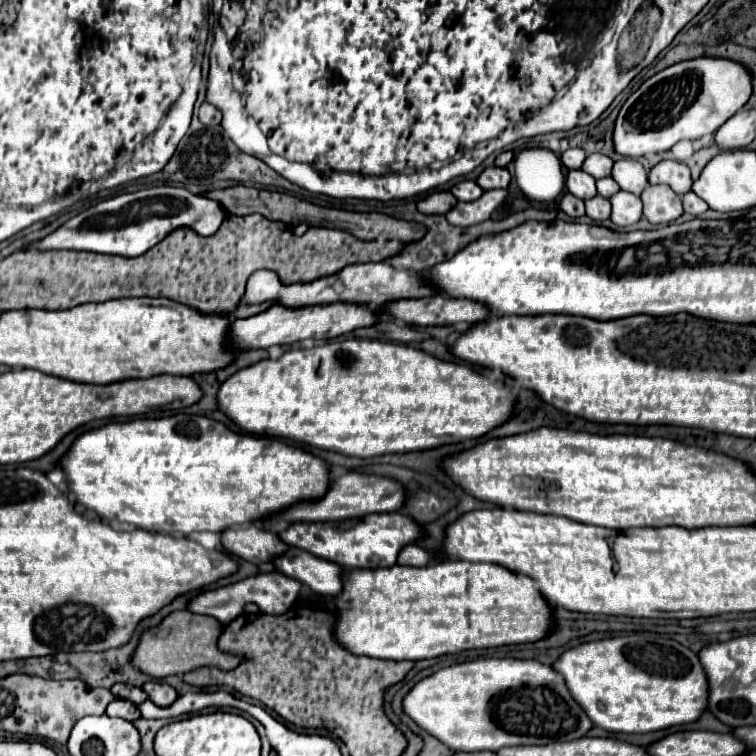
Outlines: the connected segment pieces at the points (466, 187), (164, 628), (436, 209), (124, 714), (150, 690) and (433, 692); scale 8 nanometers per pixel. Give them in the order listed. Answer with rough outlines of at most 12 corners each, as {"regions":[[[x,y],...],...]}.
{"regions":[[[460,180],[450,188],[458,200],[470,202],[482,196],[474,180]],[[188,610],[146,628],[130,666],[152,678],[232,670],[222,624]],[[450,192],[418,200],[422,214],[446,214],[458,200]],[[116,698],[108,704],[108,716],[134,722],[140,718],[138,706]],[[146,682],[142,688],[156,706],[178,698],[168,684]],[[536,660],[442,668],[402,710],[454,752],[592,728]]]}

